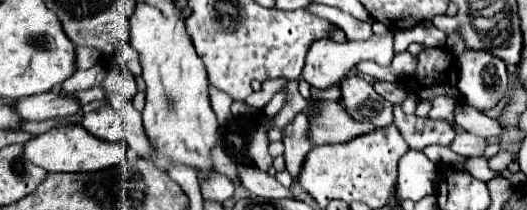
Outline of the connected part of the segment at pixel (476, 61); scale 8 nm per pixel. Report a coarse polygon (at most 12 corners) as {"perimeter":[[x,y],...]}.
{"perimeter":[[486,51],[458,57],[458,91],[478,111],[506,95],[506,63]]}

